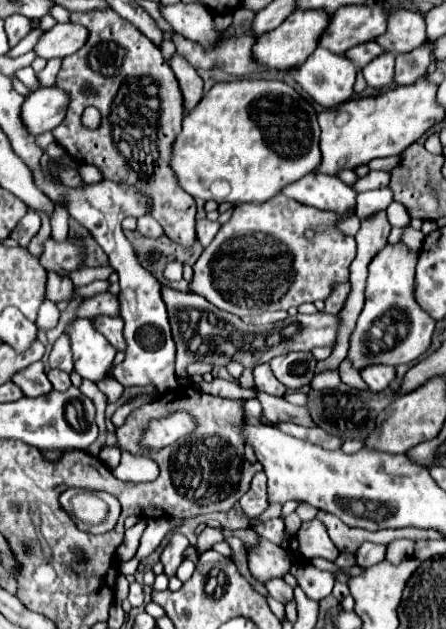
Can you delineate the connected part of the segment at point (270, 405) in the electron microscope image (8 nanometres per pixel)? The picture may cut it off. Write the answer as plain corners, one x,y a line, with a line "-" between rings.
257,391
257,401
263,405
263,415
271,421
271,423
277,423
277,421
291,421
291,423
297,423
297,425
305,425
305,427
315,427
315,423
311,421
307,409
303,407
297,407
297,405
291,405
287,403
285,399
279,399
279,397
273,397
273,395
265,395
263,391

